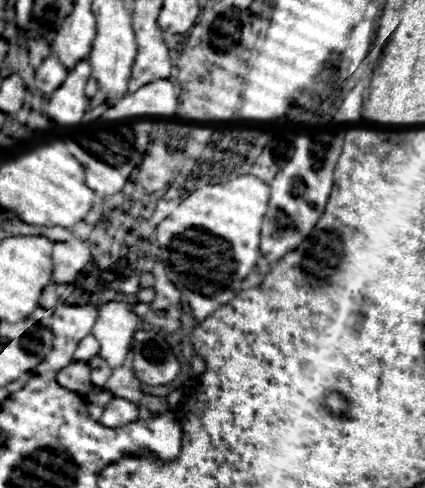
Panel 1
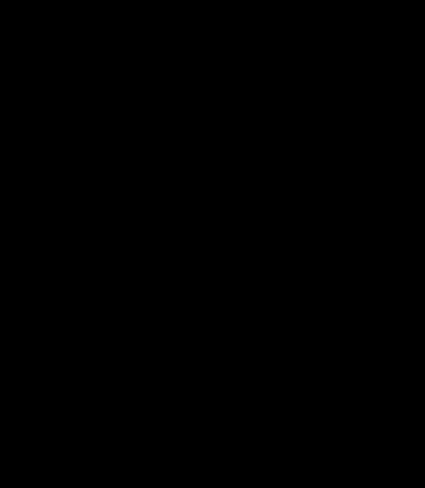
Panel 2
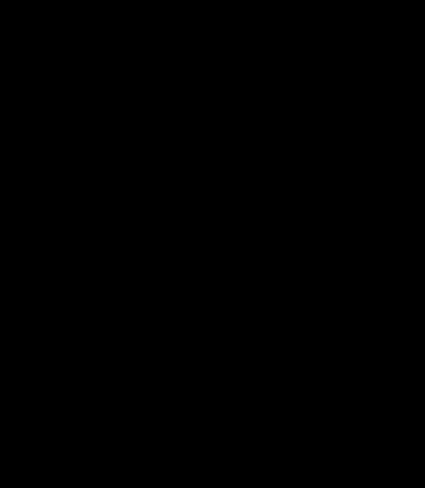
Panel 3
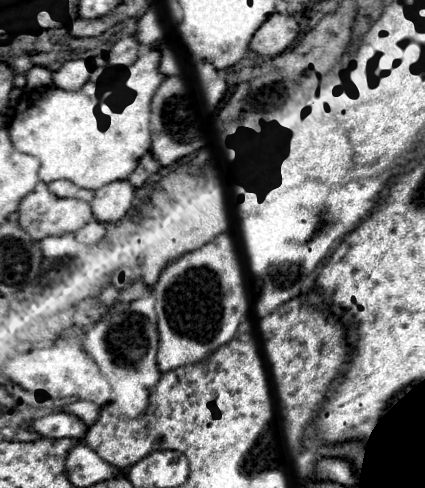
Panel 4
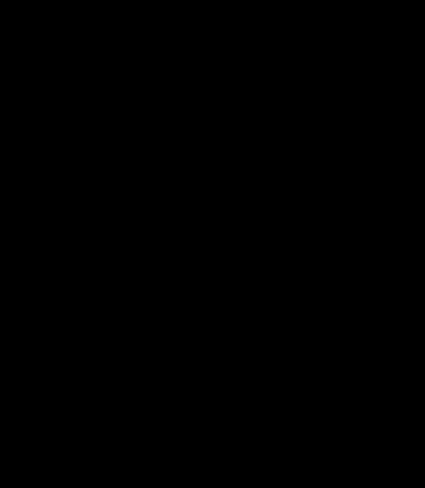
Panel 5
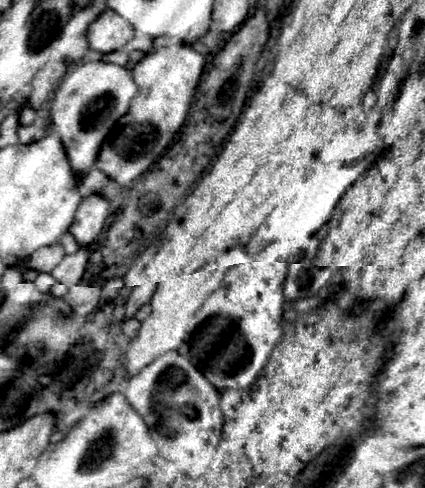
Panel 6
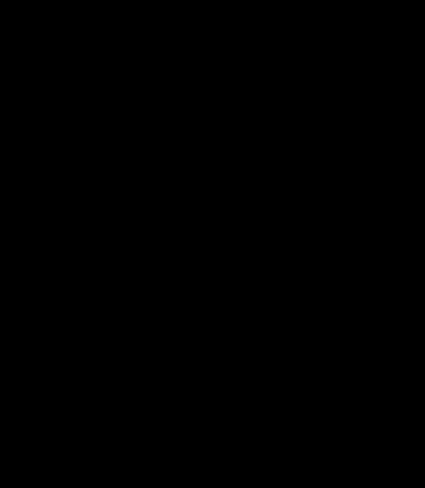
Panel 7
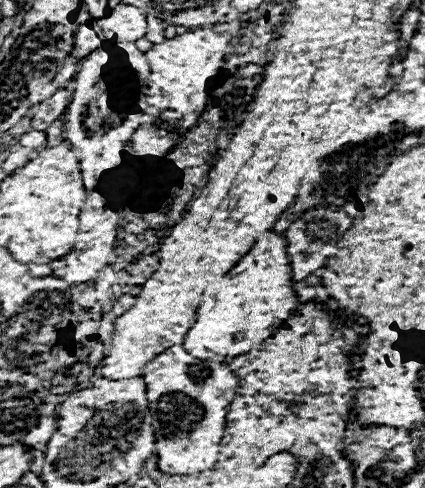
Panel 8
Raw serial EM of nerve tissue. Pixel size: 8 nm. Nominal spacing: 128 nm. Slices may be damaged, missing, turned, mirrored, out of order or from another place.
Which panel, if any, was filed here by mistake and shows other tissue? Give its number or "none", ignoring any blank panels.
none

